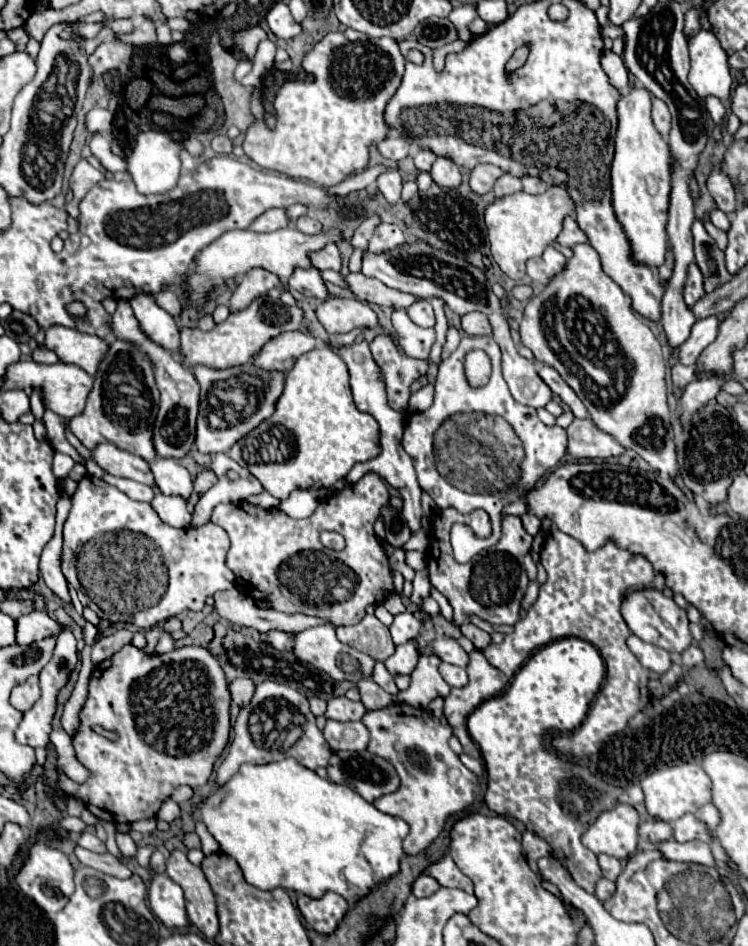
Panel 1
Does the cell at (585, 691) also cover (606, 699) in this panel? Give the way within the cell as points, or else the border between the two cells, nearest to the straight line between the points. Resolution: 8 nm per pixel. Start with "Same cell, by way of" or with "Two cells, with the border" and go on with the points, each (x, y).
Two cells, with the border (583, 762), (556, 751), (551, 740), (561, 734), (573, 733), (585, 719), (590, 705), (600, 690), (606, 676), (606, 666), (603, 658)

